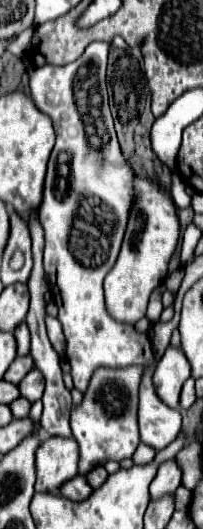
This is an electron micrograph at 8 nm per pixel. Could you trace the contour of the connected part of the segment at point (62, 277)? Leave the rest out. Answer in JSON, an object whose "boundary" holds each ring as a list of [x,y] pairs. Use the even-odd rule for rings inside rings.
{"boundary":[[[93,41],[87,45],[85,53],[67,65],[41,65],[41,67],[29,67],[29,87],[31,97],[35,105],[47,113],[53,119],[53,127],[57,133],[57,143],[53,147],[49,165],[47,165],[47,177],[43,187],[43,201],[39,207],[39,219],[45,229],[45,271],[55,271],[53,289],[57,291],[57,303],[59,303],[59,315],[57,319],[63,325],[63,335],[67,341],[67,361],[71,365],[71,377],[75,383],[75,389],[81,393],[87,391],[87,385],[91,381],[91,373],[99,367],[111,367],[111,369],[123,369],[131,365],[145,367],[143,383],[139,385],[139,433],[141,441],[153,449],[165,449],[181,429],[181,413],[177,409],[171,409],[163,401],[159,401],[155,387],[153,387],[153,373],[155,373],[155,357],[153,357],[153,345],[149,343],[147,333],[139,333],[135,325],[119,323],[107,313],[105,297],[103,297],[103,279],[115,265],[115,259],[119,255],[121,239],[125,233],[129,207],[133,203],[133,169],[125,163],[119,145],[117,135],[113,129],[113,119],[109,111],[109,97],[107,97],[107,57],[109,57],[109,43],[105,41]]]}

